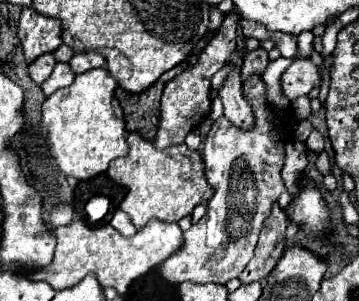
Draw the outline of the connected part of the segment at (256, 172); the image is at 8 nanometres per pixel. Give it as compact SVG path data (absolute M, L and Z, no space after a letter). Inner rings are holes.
M250 77L244 83L244 95L248 99L248 103L252 105L252 111L256 115L256 127L252 131L238 131L238 127L234 127L224 115L218 117L216 121L212 121L212 127L206 135L204 141L204 173L206 173L206 181L210 187L214 187L214 195L208 201L208 211L206 215L194 223L188 231L184 231L184 245L180 251L176 251L174 255L170 255L158 269L156 273L170 285L180 285L184 281L192 281L192 283L226 283L234 277L238 277L242 273L242 269L248 265L248 261L254 255L254 247L258 243L258 233L262 229L264 219L270 215L272 203L278 201L280 193L284 191L284 183L280 177L280 169L282 169L282 159L284 159L284 129L282 129L282 117L284 113L276 113L268 103L266 103L266 85L260 77ZM268 115L274 115L274 125L268 123Z

